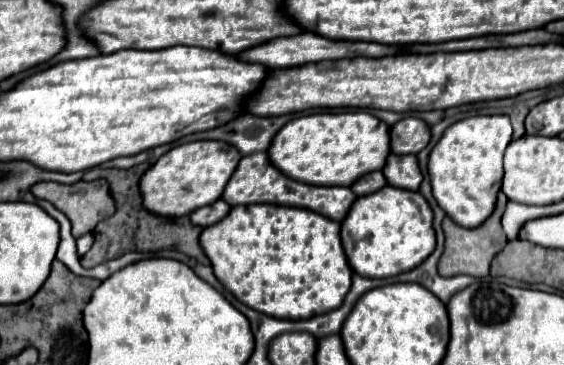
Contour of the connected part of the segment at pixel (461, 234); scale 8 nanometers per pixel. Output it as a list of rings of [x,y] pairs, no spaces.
[[[499,193],[495,211],[475,229],[463,229],[457,223],[453,223],[449,217],[443,219],[443,231],[445,231],[445,251],[439,259],[439,275],[441,277],[453,277],[453,275],[471,275],[471,277],[485,277],[489,273],[491,259],[505,247],[507,239],[501,231],[501,215],[505,211],[507,197]]]

